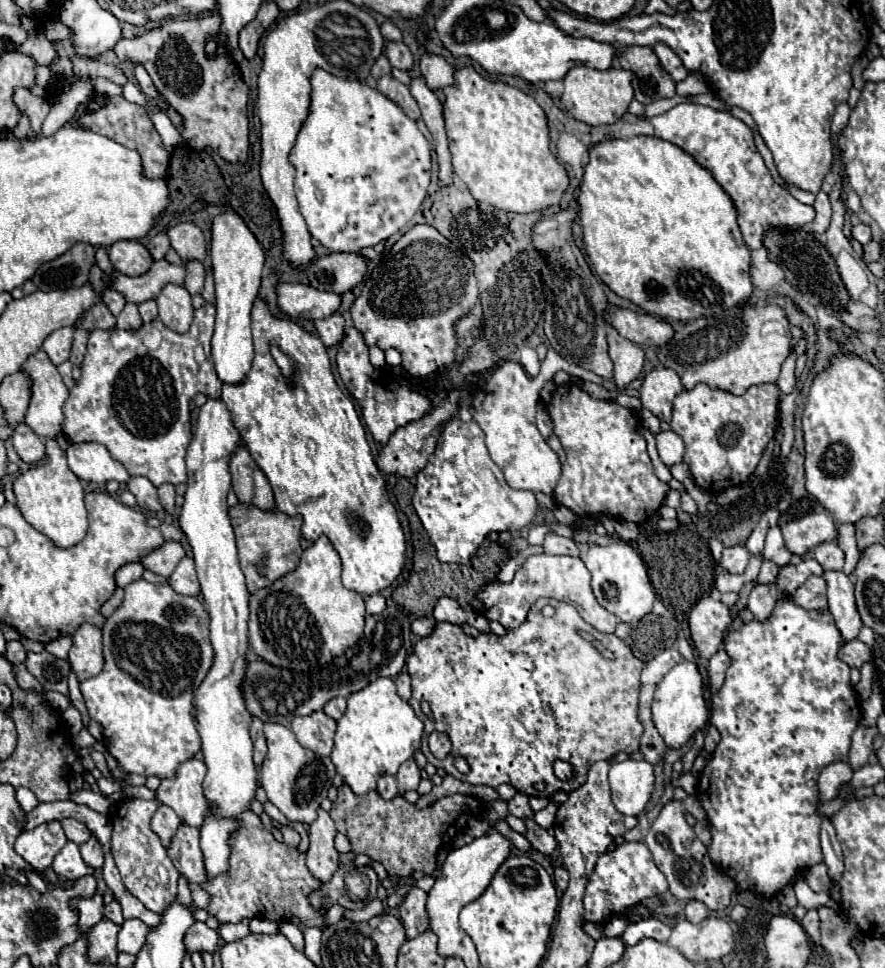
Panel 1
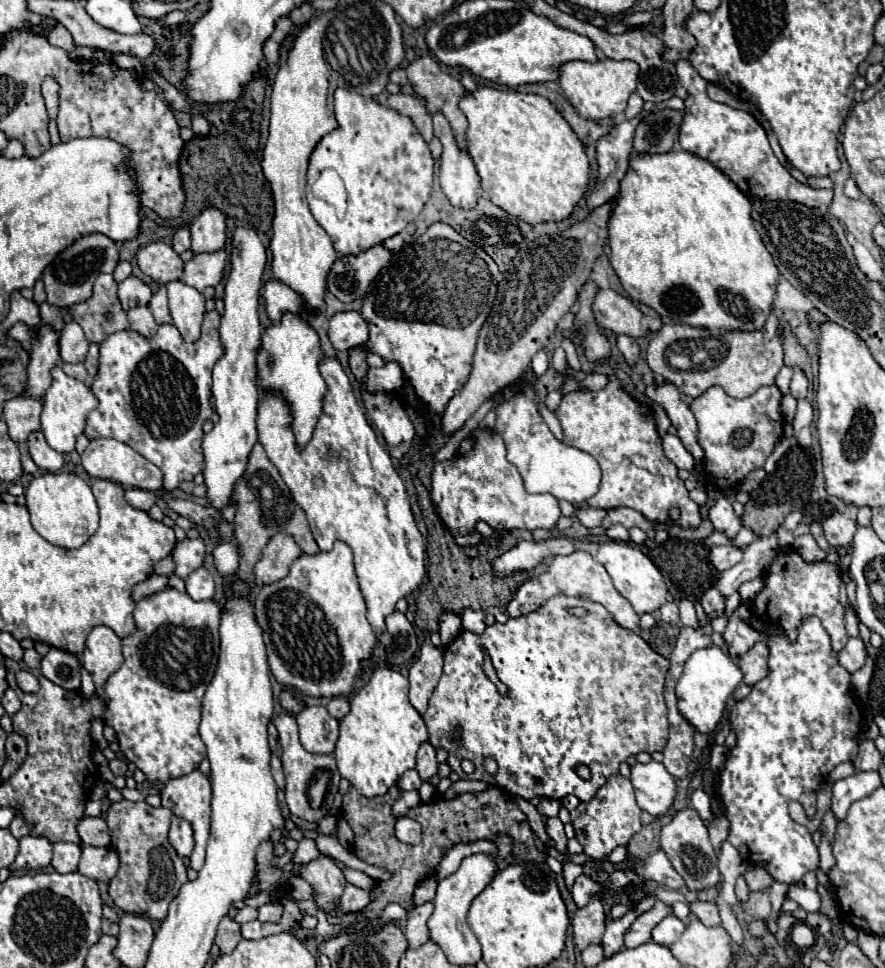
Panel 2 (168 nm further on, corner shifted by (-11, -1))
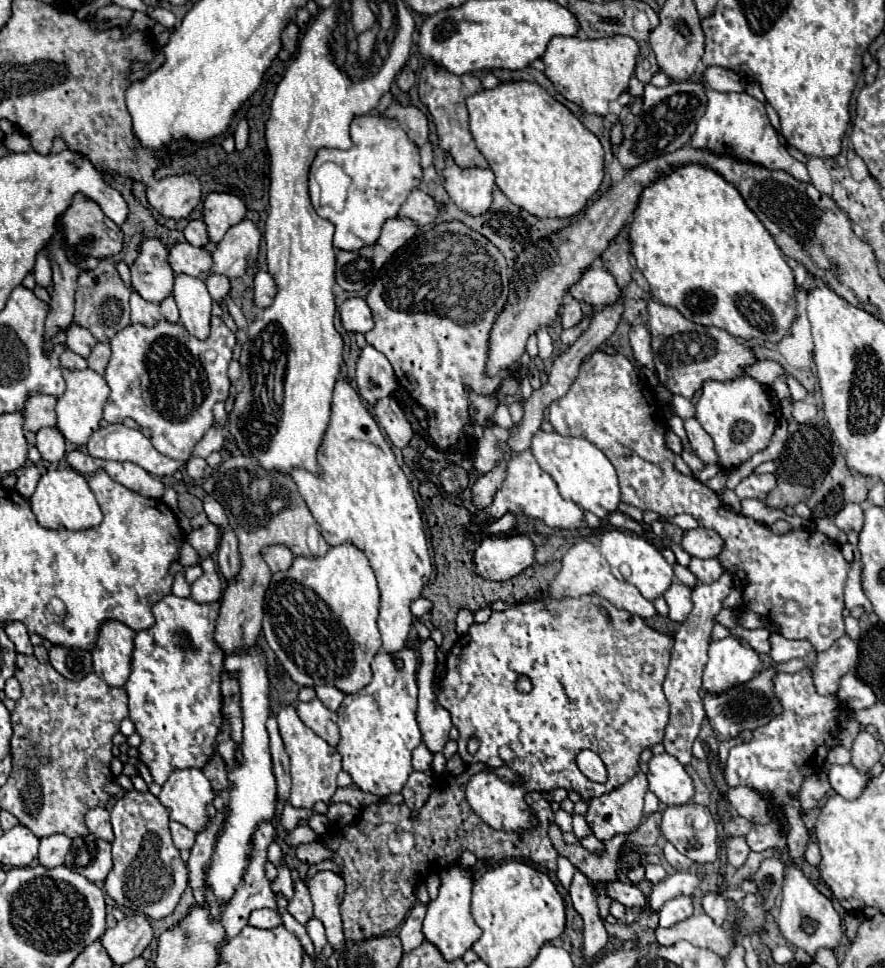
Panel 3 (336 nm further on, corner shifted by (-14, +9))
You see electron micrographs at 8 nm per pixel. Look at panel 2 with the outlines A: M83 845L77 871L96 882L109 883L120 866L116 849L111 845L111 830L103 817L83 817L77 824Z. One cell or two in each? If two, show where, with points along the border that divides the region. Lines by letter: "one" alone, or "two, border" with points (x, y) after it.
A: two, border (111, 845), (85, 845), (83, 847)

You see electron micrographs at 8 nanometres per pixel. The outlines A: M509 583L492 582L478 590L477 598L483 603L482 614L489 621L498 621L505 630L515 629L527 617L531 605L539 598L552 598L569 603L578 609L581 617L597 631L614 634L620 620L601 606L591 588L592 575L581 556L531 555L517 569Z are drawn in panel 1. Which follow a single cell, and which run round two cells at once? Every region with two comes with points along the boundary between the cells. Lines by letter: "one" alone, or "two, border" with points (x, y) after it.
A: one

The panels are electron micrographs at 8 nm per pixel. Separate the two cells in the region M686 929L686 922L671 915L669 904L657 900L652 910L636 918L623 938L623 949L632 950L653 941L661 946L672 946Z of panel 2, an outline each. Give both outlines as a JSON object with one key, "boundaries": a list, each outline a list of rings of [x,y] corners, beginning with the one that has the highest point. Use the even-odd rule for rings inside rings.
{"boundaries":[[[[657,900],[652,910],[638,916],[628,928],[623,938],[623,949],[632,950],[651,941],[652,930],[669,915],[671,915],[669,904]]],[[[673,915],[666,916],[666,918],[652,930],[651,941],[656,942],[656,944],[661,944],[661,946],[670,947],[682,936],[685,929],[685,921]]]]}

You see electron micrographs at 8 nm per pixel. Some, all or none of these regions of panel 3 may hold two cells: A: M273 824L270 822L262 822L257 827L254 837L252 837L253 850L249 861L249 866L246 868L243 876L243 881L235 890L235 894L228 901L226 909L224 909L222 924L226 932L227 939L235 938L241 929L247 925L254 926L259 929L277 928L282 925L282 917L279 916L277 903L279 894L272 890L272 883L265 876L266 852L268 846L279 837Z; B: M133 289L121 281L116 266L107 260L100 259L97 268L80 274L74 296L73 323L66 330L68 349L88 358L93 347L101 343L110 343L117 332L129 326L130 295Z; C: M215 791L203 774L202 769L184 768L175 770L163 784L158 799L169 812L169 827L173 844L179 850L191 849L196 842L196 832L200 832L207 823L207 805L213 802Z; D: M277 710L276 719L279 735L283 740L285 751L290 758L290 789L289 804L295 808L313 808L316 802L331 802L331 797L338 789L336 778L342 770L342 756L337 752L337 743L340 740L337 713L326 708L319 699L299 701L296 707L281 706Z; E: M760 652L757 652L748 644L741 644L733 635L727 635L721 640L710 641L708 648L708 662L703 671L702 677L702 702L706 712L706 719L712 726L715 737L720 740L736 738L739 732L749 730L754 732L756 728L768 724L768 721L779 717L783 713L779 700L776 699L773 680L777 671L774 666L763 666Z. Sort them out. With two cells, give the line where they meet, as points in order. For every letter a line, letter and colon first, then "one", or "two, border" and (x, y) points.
A: two, border (277, 909), (268, 907), (253, 909), (248, 916), (248, 924)
B: two, border (73, 323), (84, 327), (97, 342)
C: two, border (170, 821), (178, 821), (195, 832)
D: two, border (296, 707), (296, 714), (305, 724), (328, 743), (336, 746)
E: two, border (764, 669), (751, 679), (729, 687), (725, 691), (717, 693), (705, 690), (703, 692)

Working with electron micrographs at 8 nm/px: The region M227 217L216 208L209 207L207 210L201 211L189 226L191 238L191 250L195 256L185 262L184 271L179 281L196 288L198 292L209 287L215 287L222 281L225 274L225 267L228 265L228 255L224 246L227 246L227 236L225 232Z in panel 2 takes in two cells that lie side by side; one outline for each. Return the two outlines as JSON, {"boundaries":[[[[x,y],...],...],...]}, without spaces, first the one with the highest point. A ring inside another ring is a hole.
{"boundaries":[[[[216,208],[201,211],[189,226],[191,250],[194,254],[219,252],[227,246],[227,217]]],[[[226,249],[219,252],[196,254],[189,262],[185,262],[179,281],[203,293],[206,288],[215,287],[222,281],[227,265]]]]}

